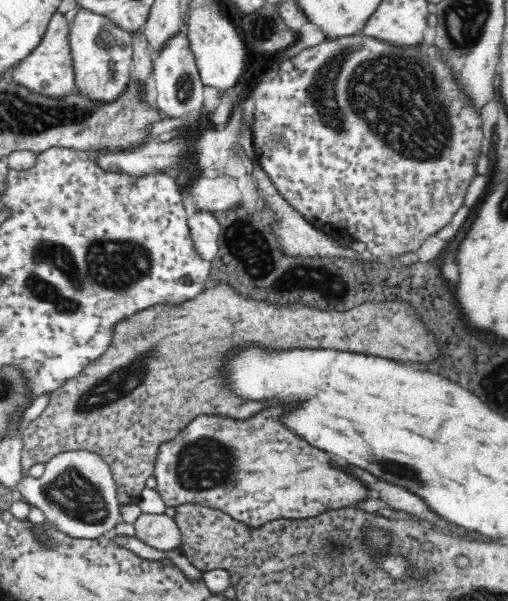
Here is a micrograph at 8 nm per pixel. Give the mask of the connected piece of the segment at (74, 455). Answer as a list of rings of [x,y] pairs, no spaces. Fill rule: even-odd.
[[[65,451],[55,455],[48,463],[45,463],[42,477],[36,479],[26,475],[22,479],[18,485],[18,497],[38,507],[51,526],[74,539],[96,539],[107,535],[107,532],[122,520],[122,505],[118,499],[115,474],[110,469],[110,464],[107,464],[101,455],[91,451]]]

